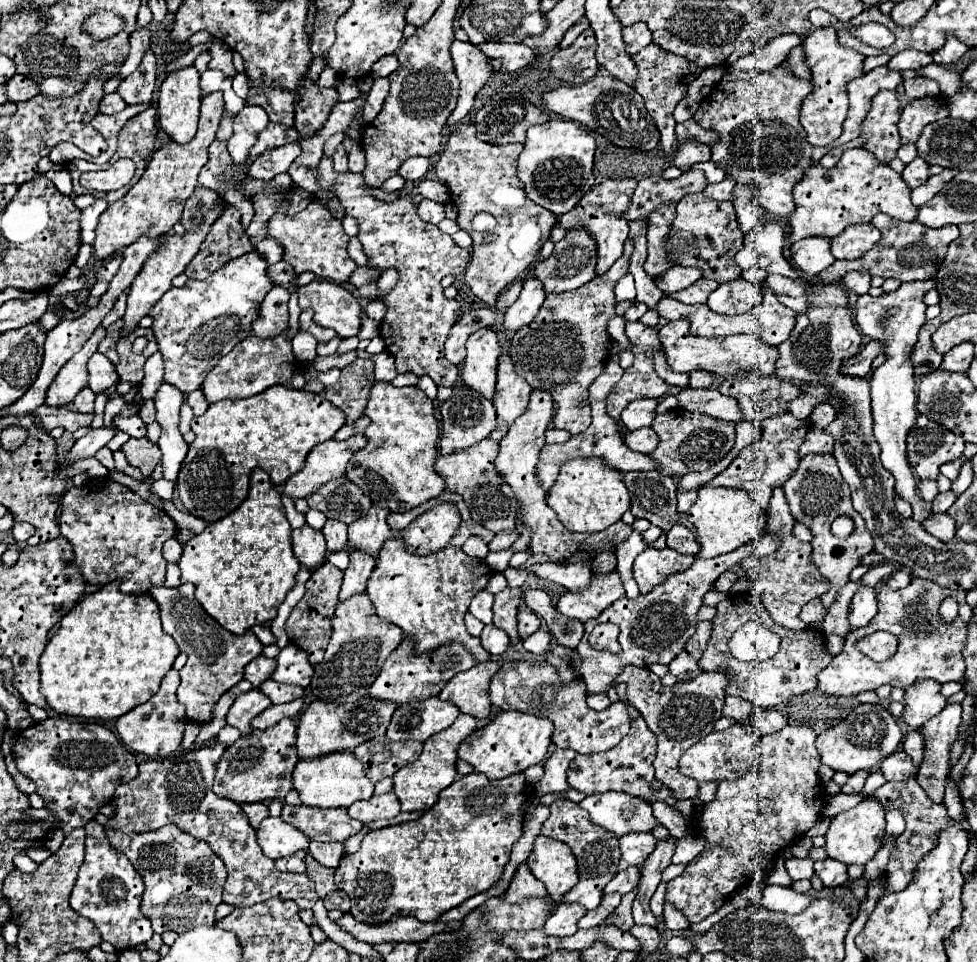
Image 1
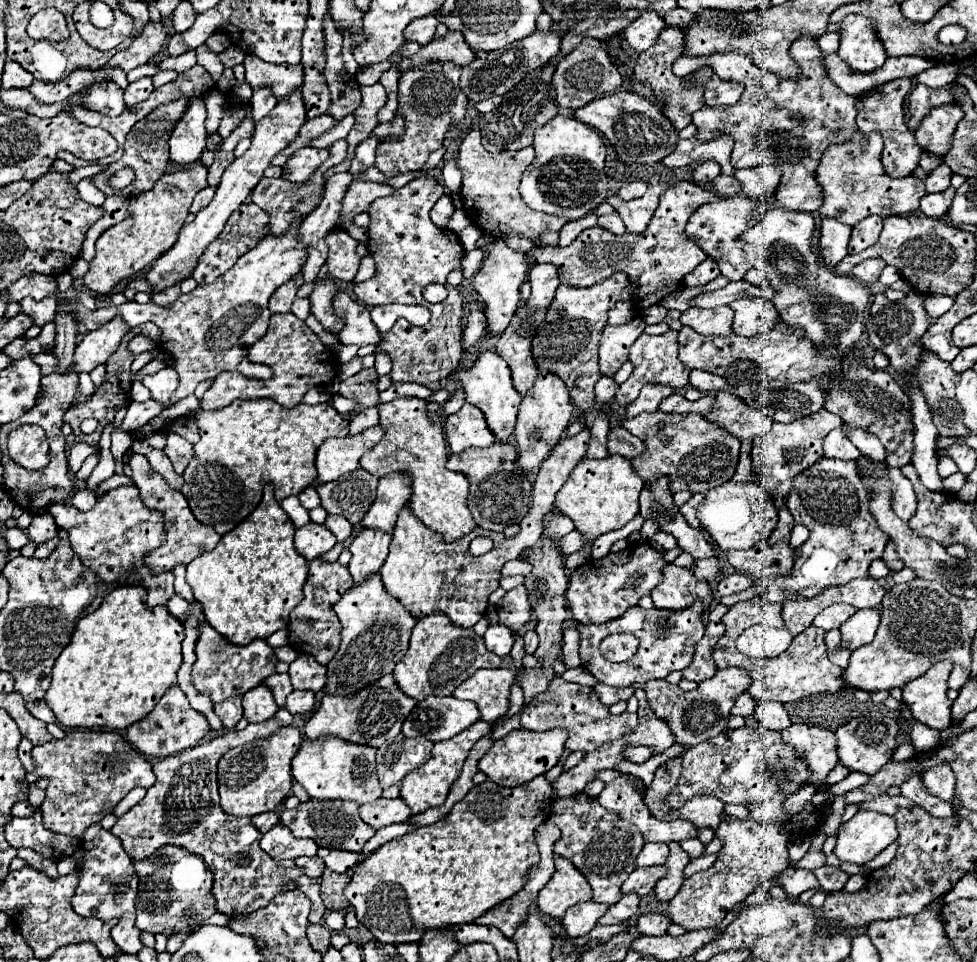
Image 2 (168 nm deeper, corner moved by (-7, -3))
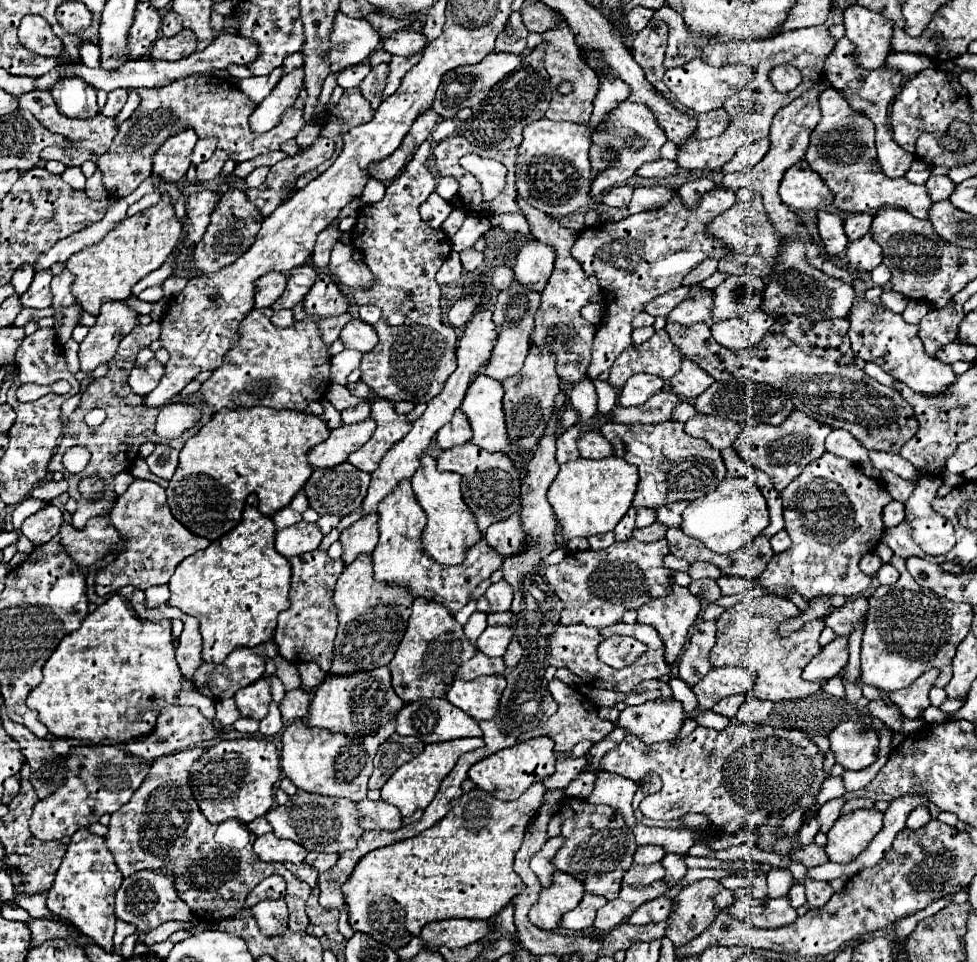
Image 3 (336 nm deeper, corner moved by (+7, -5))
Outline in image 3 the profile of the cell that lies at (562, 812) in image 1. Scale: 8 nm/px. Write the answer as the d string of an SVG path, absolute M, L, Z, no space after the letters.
M566 796L558 812L554 814L562 820L562 836L564 844L556 852L552 864L556 870L566 872L584 884L584 892L594 896L604 896L606 900L614 900L620 890L620 882L624 872L632 866L632 856L636 852L634 836L630 828L622 822L622 816L604 804L590 804L584 798Z

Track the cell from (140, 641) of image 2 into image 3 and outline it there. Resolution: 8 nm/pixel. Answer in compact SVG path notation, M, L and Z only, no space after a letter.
M114 594L108 602L100 604L92 614L88 614L84 620L82 620L82 626L74 632L70 632L60 644L58 648L54 650L54 654L48 658L48 662L44 664L44 680L30 692L28 700L26 700L26 706L28 708L34 708L38 712L38 718L40 722L48 728L48 732L56 738L78 738L78 740L88 740L92 744L100 744L100 740L116 740L116 742L126 742L130 738L140 738L142 734L148 734L152 728L154 728L154 722L156 722L156 716L158 716L158 710L166 704L176 704L176 694L180 690L180 684L182 684L182 674L180 674L180 668L176 664L176 658L174 658L174 642L172 642L172 626L170 626L170 620L162 620L162 622L150 622L150 620L142 620L128 604L126 604L126 598L122 594Z

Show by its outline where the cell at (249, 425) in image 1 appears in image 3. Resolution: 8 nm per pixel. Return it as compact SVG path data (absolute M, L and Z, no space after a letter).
M252 406L244 408L222 408L218 410L206 426L200 428L198 434L186 440L184 448L180 450L180 464L170 480L170 486L166 490L168 494L168 506L178 522L182 522L190 532L204 536L208 540L218 540L226 532L230 532L242 516L244 500L250 492L258 494L258 508L262 514L270 516L274 510L280 510L282 506L288 506L292 496L306 484L306 480L312 474L312 468L306 460L306 452L324 442L330 434L330 428L326 422L308 412L296 412L296 410L270 410L264 406Z

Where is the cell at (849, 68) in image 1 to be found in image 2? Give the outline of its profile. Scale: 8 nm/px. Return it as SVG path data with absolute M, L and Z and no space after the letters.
M850 14L840 22L838 56L852 66L852 70L872 72L886 62L884 44L874 32L874 22L860 14Z

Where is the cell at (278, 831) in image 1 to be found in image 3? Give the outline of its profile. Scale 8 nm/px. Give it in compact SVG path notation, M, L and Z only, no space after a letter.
M272 832L256 838L254 852L264 862L294 862L294 864L302 864L308 854L306 848L290 840L278 840Z

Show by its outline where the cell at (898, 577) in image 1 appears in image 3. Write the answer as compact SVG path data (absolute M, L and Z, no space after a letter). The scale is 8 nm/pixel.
M884 564L880 570L878 570L878 574L876 574L876 578L878 578L878 582L880 584L894 584L896 580L898 580L898 570L892 566L892 564Z

